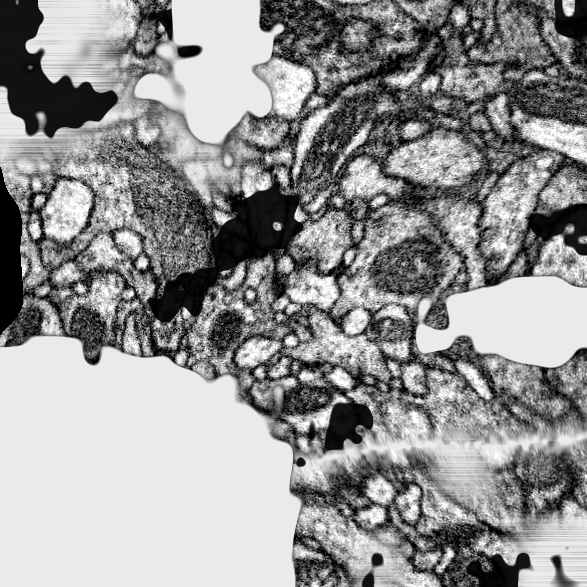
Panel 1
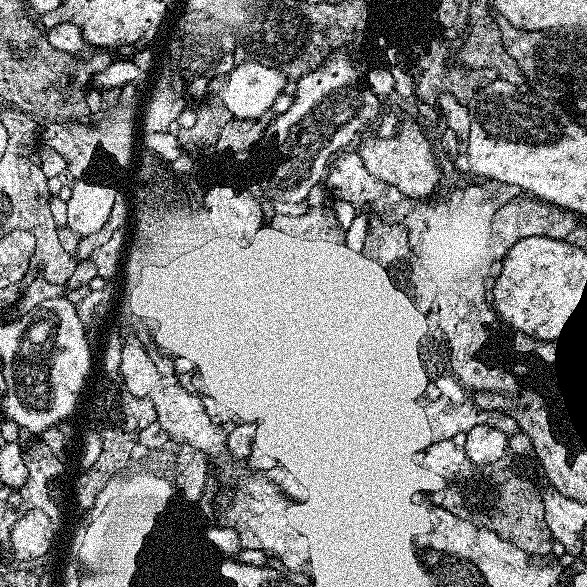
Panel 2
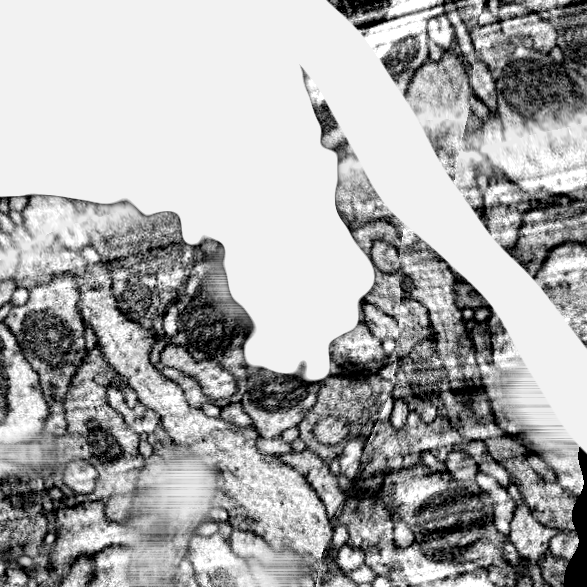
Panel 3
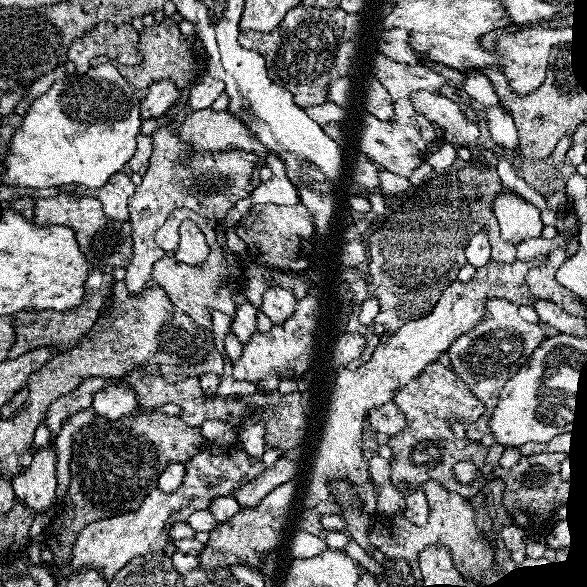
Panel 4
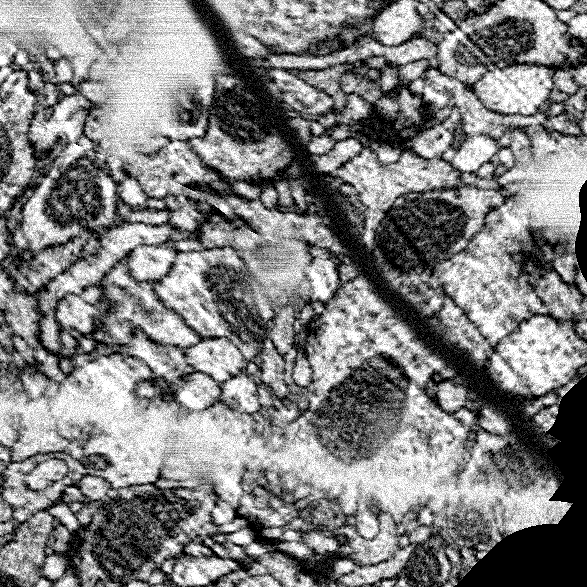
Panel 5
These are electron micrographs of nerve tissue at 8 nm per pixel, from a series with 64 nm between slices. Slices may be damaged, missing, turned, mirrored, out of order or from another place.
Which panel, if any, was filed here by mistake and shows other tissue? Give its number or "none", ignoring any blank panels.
5

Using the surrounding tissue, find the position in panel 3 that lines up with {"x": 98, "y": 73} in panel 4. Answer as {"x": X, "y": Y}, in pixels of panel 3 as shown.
{"x": 529, "y": 53}

